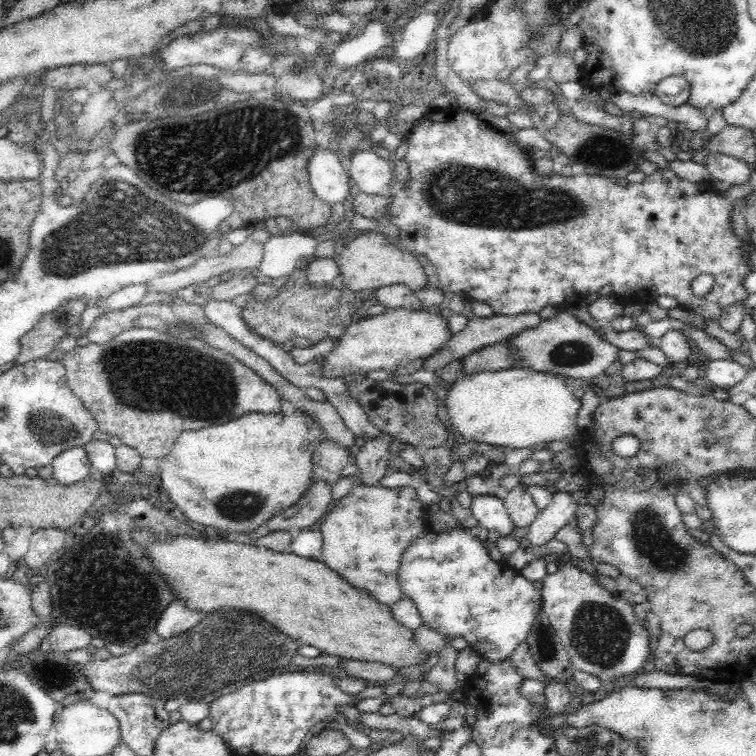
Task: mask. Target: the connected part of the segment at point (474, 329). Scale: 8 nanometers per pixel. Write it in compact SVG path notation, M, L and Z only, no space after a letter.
M525 312L522 314L508 316L494 314L488 318L478 318L474 316L468 321L464 330L461 330L458 334L453 334L452 338L450 338L450 340L448 340L448 342L446 342L446 344L438 350L438 352L434 352L432 356L428 356L426 360L424 360L422 368L428 371L442 369L451 360L464 359L465 356L468 356L471 352L477 351L479 348L511 340L514 336L518 336L520 332L528 330L528 328L538 326L542 320L543 318L535 312Z

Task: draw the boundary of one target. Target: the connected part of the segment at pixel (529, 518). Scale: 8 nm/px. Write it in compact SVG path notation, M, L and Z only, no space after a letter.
M519 484L509 491L502 492L502 496L507 514L514 525L518 528L530 527L540 511L526 487Z

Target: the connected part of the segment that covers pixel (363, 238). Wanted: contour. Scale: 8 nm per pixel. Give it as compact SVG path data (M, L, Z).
M376 231L357 233L346 242L346 248L332 257L340 265L343 288L358 292L377 289L391 284L405 284L414 292L427 286L427 275L418 257L410 251L397 248L388 242L386 236Z

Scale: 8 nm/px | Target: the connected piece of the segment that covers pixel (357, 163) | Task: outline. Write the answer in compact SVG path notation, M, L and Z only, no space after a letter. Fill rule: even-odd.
M373 150L353 152L347 174L354 189L368 195L390 196L395 181L392 160L378 157Z

